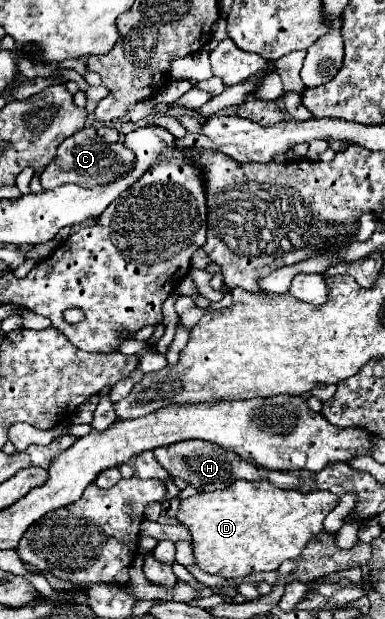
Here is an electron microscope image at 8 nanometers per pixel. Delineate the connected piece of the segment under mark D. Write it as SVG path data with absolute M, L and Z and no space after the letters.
M232 481L224 489L204 491L202 495L194 495L182 499L178 509L178 519L188 525L192 533L192 547L196 563L202 571L220 575L224 579L236 579L250 575L254 571L276 571L280 563L294 559L302 553L306 543L316 537L324 529L324 517L338 505L338 499L328 491L312 491L302 493L294 489L280 489L270 483L250 483L250 481Z

